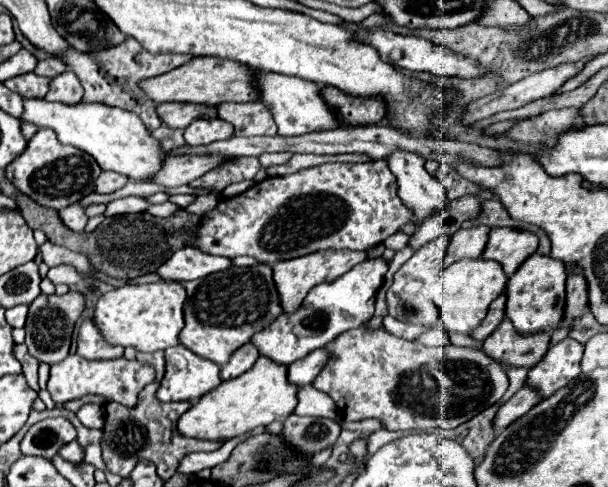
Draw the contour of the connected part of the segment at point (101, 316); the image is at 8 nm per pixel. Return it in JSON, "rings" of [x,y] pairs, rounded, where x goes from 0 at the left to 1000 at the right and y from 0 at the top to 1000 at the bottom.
{"rings":[[[293,579],[197,587],[164,604],[151,657],[171,690],[171,702],[184,710],[217,710],[224,723],[260,723],[293,706],[293,686],[303,674],[303,616],[306,600]]]}

